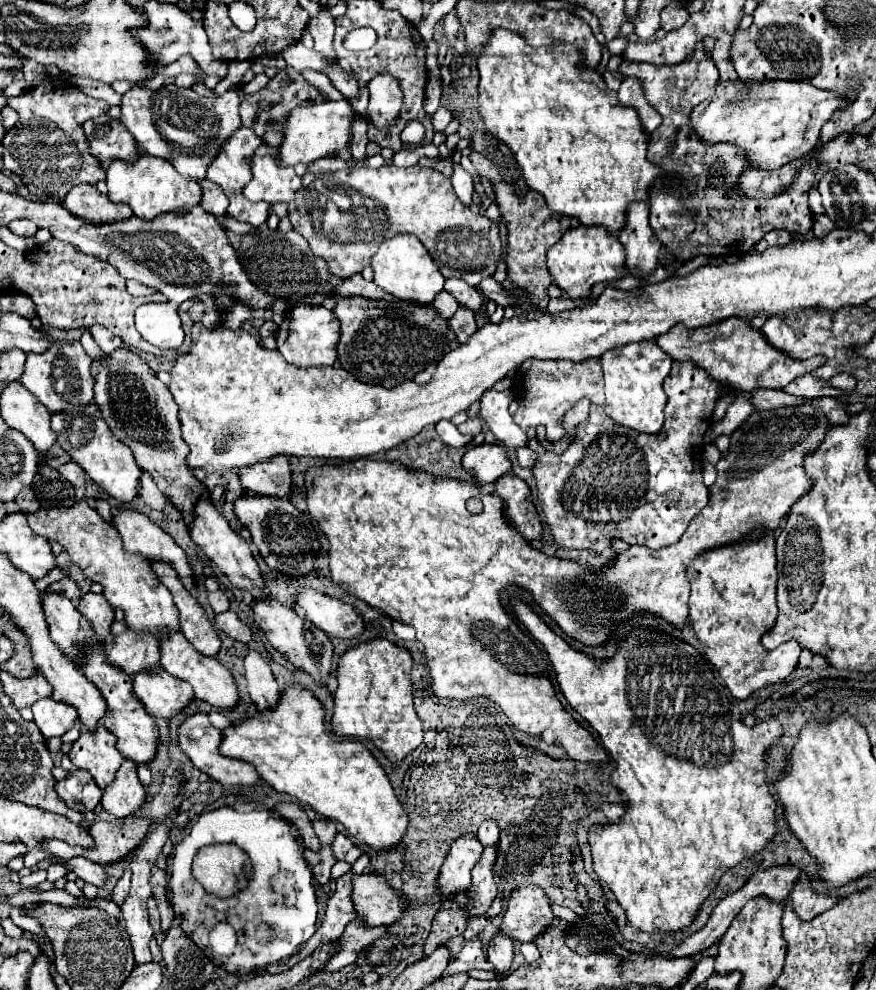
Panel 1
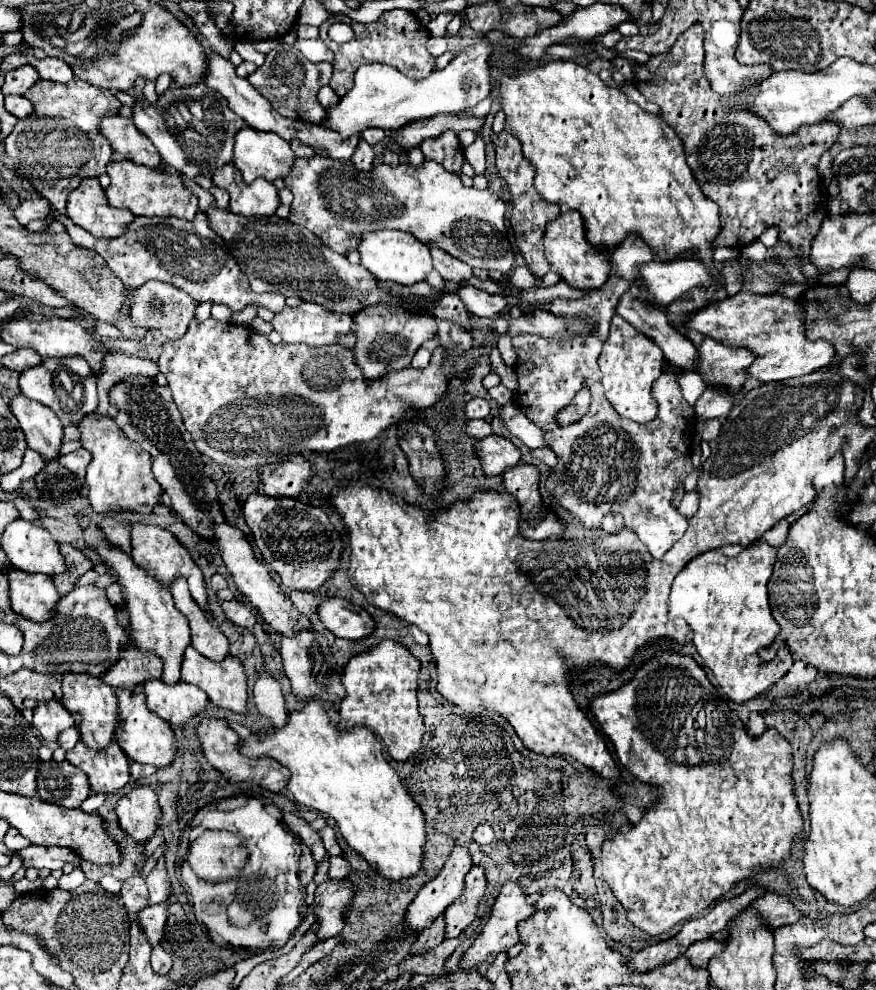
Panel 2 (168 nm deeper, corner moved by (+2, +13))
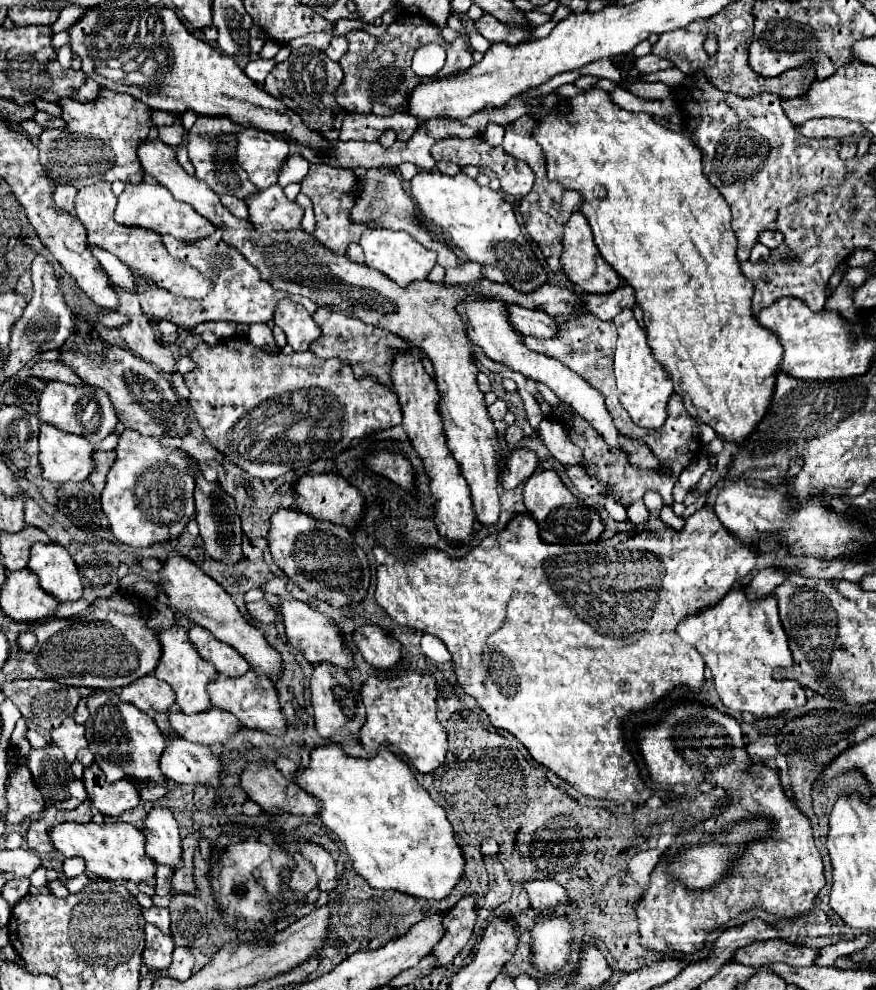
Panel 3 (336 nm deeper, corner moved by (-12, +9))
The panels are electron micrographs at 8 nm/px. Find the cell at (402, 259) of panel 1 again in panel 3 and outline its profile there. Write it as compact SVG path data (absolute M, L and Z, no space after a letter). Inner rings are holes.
M365 230L359 240L363 252L365 252L365 264L369 268L379 270L393 282L407 286L415 280L427 278L429 270L437 262L437 254L433 250L427 250L419 242L415 242L407 232L395 232L395 230Z

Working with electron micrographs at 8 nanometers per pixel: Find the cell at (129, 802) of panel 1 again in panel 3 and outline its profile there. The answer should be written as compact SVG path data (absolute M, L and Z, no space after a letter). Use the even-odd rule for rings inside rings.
M155 808L145 818L145 830L147 838L147 856L155 860L157 864L165 864L173 870L181 868L181 838L179 838L179 826L173 818L173 814L167 808Z

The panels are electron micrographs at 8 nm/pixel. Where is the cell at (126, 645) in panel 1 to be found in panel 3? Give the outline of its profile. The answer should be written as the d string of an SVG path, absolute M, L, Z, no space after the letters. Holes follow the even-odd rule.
M153 674L143 676L143 680L137 680L135 684L129 684L121 690L119 698L127 704L137 706L143 712L169 712L173 706L175 694L171 692L169 684L163 684Z

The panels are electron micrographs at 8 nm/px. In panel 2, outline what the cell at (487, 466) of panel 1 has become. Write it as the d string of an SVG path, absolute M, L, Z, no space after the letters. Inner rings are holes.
M495 434L477 440L475 452L477 452L483 472L487 476L503 474L507 468L515 466L521 458L521 452L513 446L513 442L509 442L507 438L495 436Z

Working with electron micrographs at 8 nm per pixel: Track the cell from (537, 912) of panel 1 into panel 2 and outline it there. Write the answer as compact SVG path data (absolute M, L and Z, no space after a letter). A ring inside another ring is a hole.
M505 882L503 888L501 888L501 894L497 896L497 902L493 906L493 912L491 912L487 924L483 926L483 932L473 942L473 946L465 952L463 962L461 962L461 968L463 970L471 970L477 964L493 962L499 952L507 952L511 946L515 946L521 940L521 936L517 932L517 924L521 920L527 920L533 912L535 912L535 904L529 902L529 894L525 894L525 890L519 888L515 882Z

